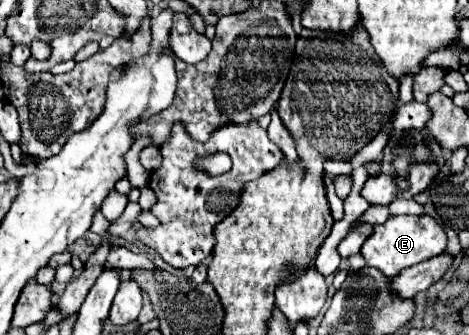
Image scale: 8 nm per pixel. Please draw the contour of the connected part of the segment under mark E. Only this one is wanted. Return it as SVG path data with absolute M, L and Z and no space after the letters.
M396 215L390 217L384 225L376 225L374 233L362 245L362 255L370 267L380 269L386 277L400 275L402 269L408 269L420 261L432 259L446 251L446 233L436 219L422 215Z

